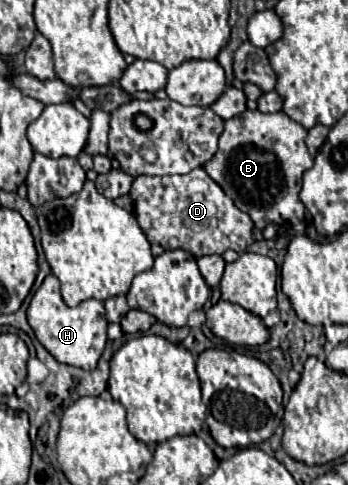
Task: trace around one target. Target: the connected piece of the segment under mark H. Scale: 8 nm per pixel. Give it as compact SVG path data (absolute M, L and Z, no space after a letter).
M49 274L41 288L35 292L29 308L27 308L27 320L33 328L37 340L45 346L45 350L59 362L77 366L83 370L95 370L99 356L107 342L107 318L105 318L105 306L103 302L97 302L95 298L89 298L81 302L75 308L69 308L59 292L59 280Z

